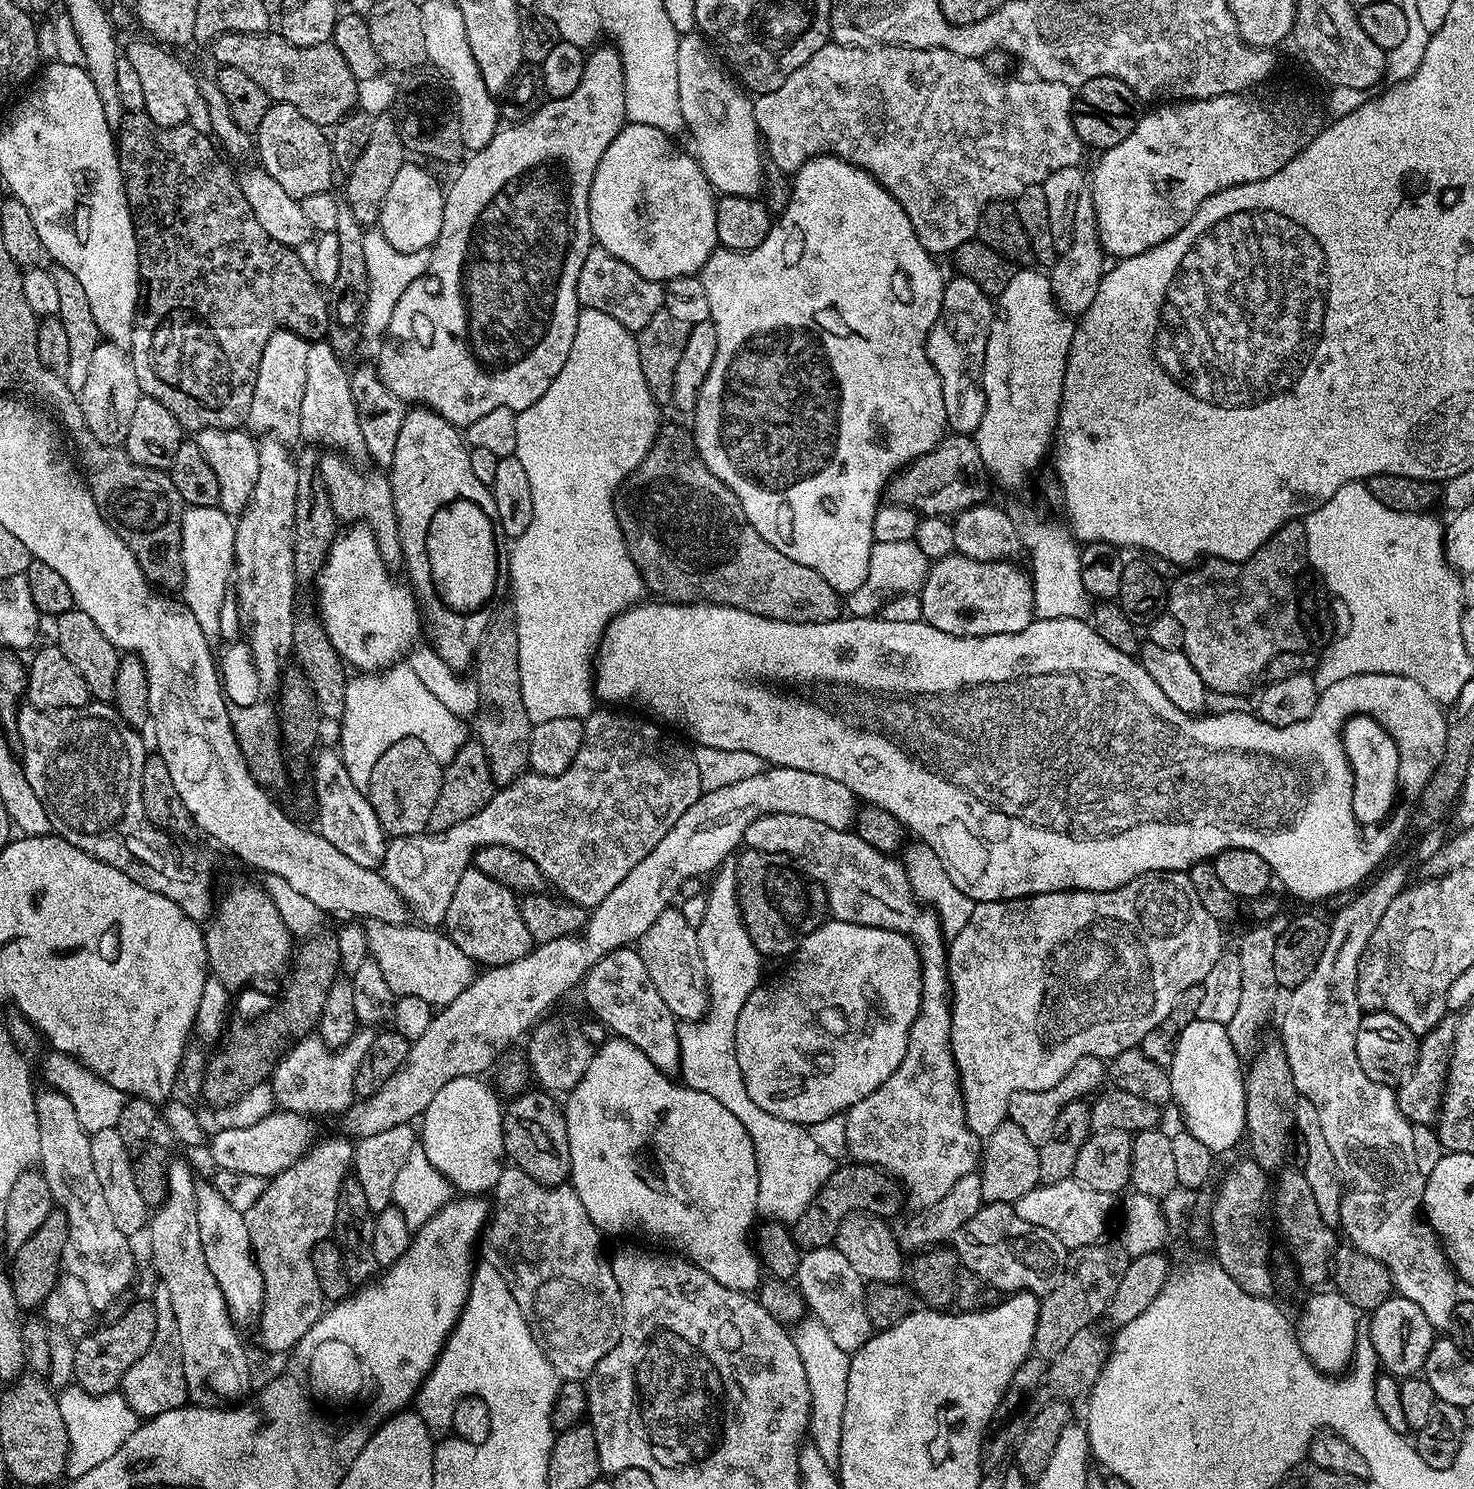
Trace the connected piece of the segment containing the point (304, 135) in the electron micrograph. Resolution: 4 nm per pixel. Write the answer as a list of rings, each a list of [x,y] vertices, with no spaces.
[[[273,103],[268,107],[262,126],[255,130],[254,148],[258,156],[260,152],[259,163],[264,171],[286,190],[286,194],[290,194],[290,198],[305,200],[310,194],[322,194],[333,187],[334,161],[329,137],[325,129],[298,114],[294,106]]]

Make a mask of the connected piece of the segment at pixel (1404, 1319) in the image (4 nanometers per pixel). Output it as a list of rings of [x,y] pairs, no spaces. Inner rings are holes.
[[[1399,1294],[1389,1295],[1382,1306],[1371,1309],[1372,1321],[1368,1324],[1368,1336],[1372,1339],[1372,1348],[1379,1367],[1385,1373],[1397,1378],[1412,1378],[1423,1369],[1426,1354],[1438,1338],[1437,1329],[1433,1328],[1430,1318],[1422,1314],[1422,1309],[1414,1306],[1410,1298]]]

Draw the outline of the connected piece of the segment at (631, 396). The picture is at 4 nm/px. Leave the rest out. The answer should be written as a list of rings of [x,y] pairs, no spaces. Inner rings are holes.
[[[602,310],[581,311],[578,318],[578,330],[574,330],[574,346],[570,346],[570,355],[566,357],[566,366],[558,370],[558,378],[550,384],[550,391],[544,395],[541,403],[543,408],[528,409],[520,412],[516,417],[518,426],[518,442],[514,455],[522,467],[526,470],[530,481],[530,495],[534,498],[534,514],[530,518],[530,526],[521,536],[515,537],[512,548],[512,557],[507,557],[506,572],[510,577],[510,604],[511,611],[516,617],[516,629],[518,630],[518,666],[519,688],[522,692],[523,705],[526,706],[526,714],[533,725],[542,722],[550,722],[555,718],[570,718],[571,716],[583,718],[589,716],[594,710],[594,657],[600,639],[608,628],[608,623],[618,614],[622,614],[628,608],[641,603],[645,599],[646,589],[642,574],[638,574],[638,568],[628,553],[628,547],[624,541],[622,530],[618,526],[616,517],[616,505],[614,503],[614,490],[623,484],[624,479],[634,471],[646,458],[650,446],[656,441],[656,433],[662,427],[662,419],[656,413],[658,402],[650,394],[650,386],[646,386],[646,378],[642,378],[642,362],[638,362],[638,346],[633,333],[622,326],[622,322],[614,322],[610,314],[602,314]]]

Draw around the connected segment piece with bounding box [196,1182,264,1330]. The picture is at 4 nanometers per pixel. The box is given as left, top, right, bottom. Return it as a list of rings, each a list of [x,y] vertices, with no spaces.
[[[197,1183],[196,1201],[198,1202],[198,1235],[202,1238],[202,1254],[206,1254],[206,1266],[214,1274],[214,1282],[226,1298],[228,1313],[237,1329],[245,1330],[257,1323],[264,1305],[264,1283],[256,1265],[250,1246],[250,1230],[246,1230],[244,1214],[234,1210],[222,1194],[211,1184]]]

